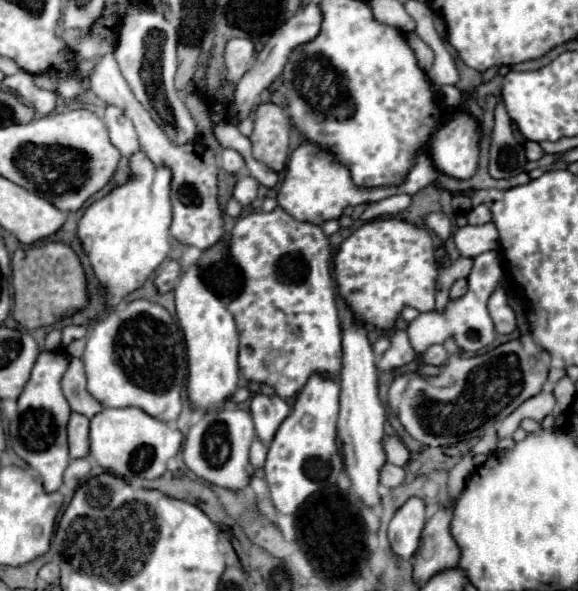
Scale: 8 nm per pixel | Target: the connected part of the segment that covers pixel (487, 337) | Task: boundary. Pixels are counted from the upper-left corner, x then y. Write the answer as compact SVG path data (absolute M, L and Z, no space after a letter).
M490 250L490 252L476 256L474 270L468 276L468 292L462 298L448 300L444 312L432 310L432 312L420 314L414 322L410 322L406 334L410 338L412 348L416 352L424 352L432 344L444 344L448 338L454 338L454 342L466 352L478 352L478 350L486 348L488 344L492 344L496 332L494 332L492 318L486 310L486 302L488 302L490 294L494 292L494 288L498 286L502 274L504 274L502 272L502 258L496 250Z

